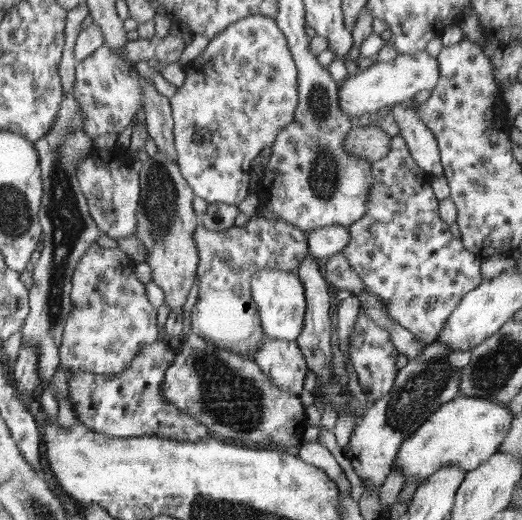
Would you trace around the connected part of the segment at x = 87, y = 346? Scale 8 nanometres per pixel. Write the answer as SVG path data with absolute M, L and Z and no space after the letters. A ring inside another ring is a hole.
M90 246L73 273L74 308L66 320L63 344L58 350L61 368L118 376L138 356L142 347L156 343L156 310L146 298L144 284L134 275L132 262L119 248Z

